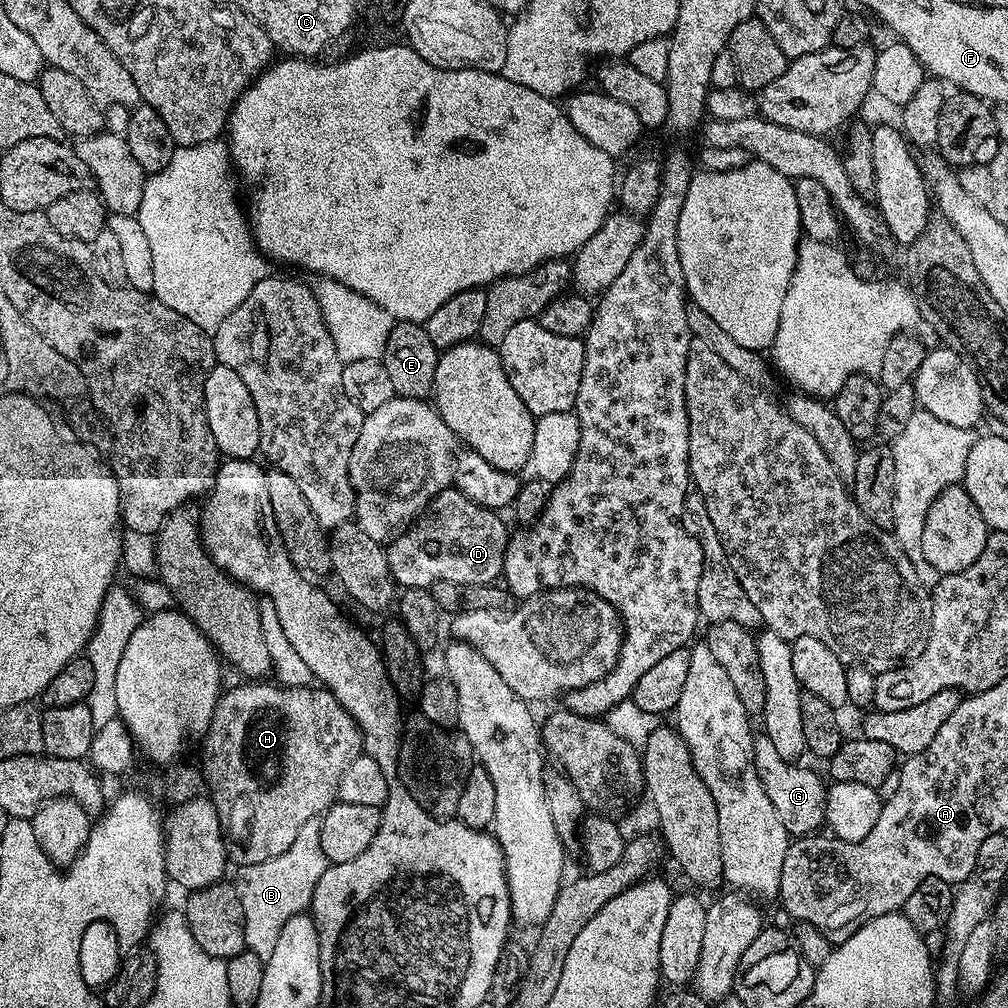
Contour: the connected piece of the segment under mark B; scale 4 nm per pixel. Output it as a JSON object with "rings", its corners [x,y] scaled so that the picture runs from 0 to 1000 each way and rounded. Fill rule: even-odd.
{"rings":[[[312,813],[296,823],[296,831],[288,835],[288,843],[280,843],[276,851],[244,857],[237,862],[238,870],[233,870],[232,876],[240,895],[242,938],[245,943],[261,953],[272,946],[272,938],[276,936],[276,927],[280,927],[280,919],[284,919],[288,911],[307,904],[312,879],[315,879],[315,871],[319,871],[325,859],[317,834],[317,814]]]}

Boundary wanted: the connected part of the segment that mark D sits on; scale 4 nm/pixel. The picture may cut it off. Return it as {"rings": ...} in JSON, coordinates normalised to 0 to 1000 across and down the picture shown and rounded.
{"rings":[[[451,482],[438,485],[432,495],[433,497],[430,500],[428,497],[427,503],[416,515],[406,519],[384,541],[383,549],[386,567],[392,578],[398,584],[409,582],[428,584],[429,579],[436,575],[438,577],[454,577],[455,579],[493,578],[497,574],[500,565],[502,542],[504,541],[504,533],[506,531],[506,524],[503,524],[496,517],[497,509],[466,498],[466,494],[462,494],[462,490],[458,490]]]}

